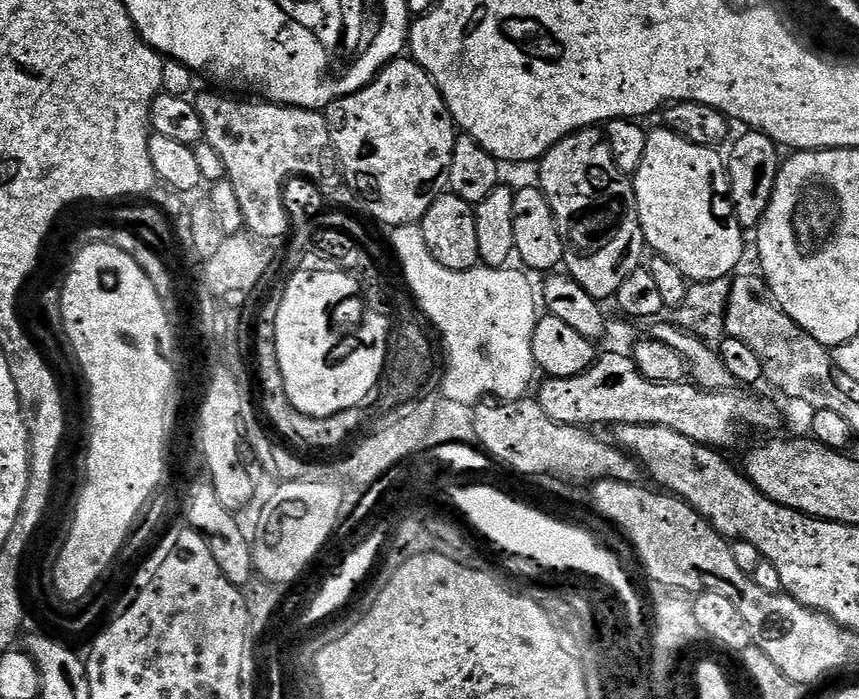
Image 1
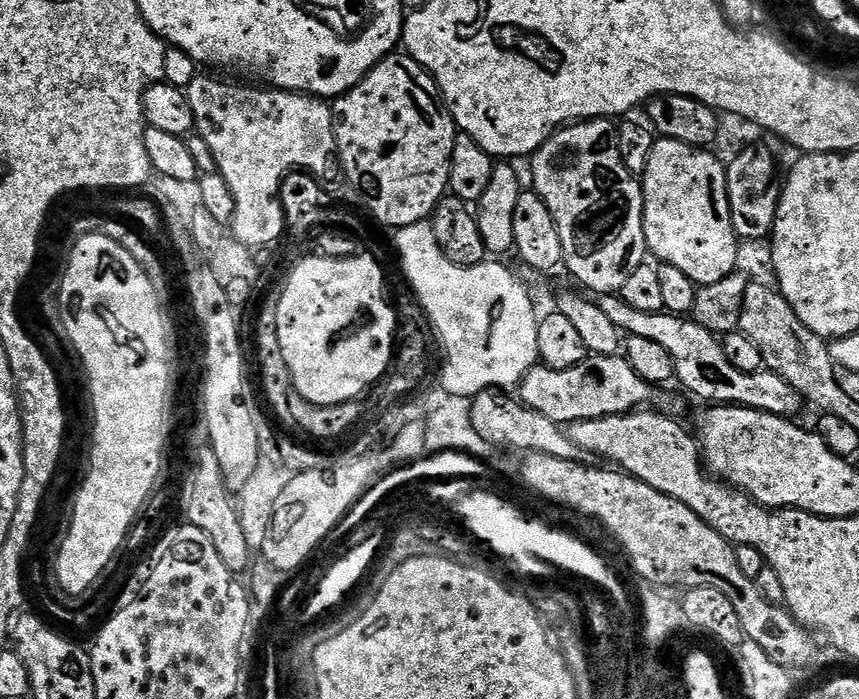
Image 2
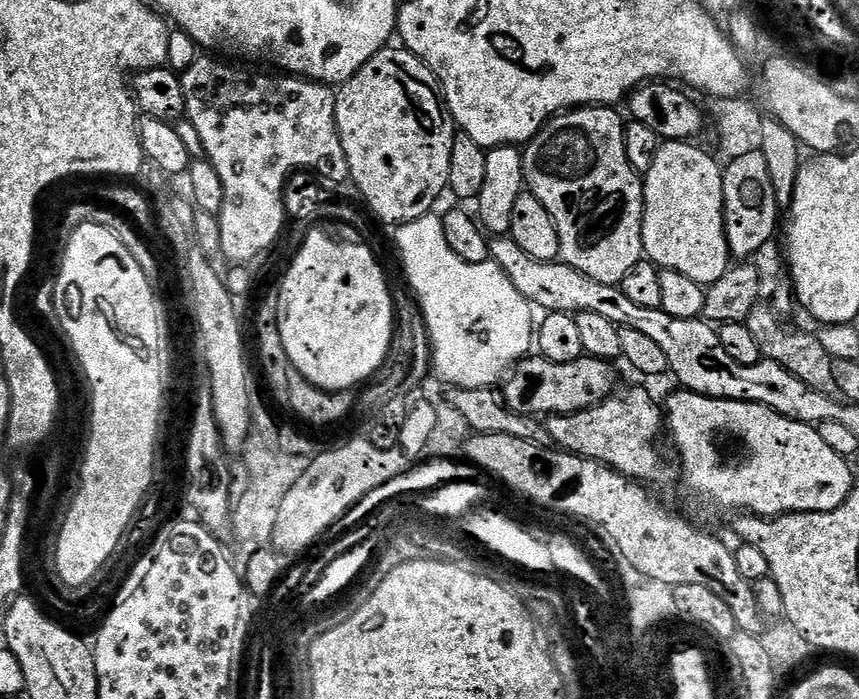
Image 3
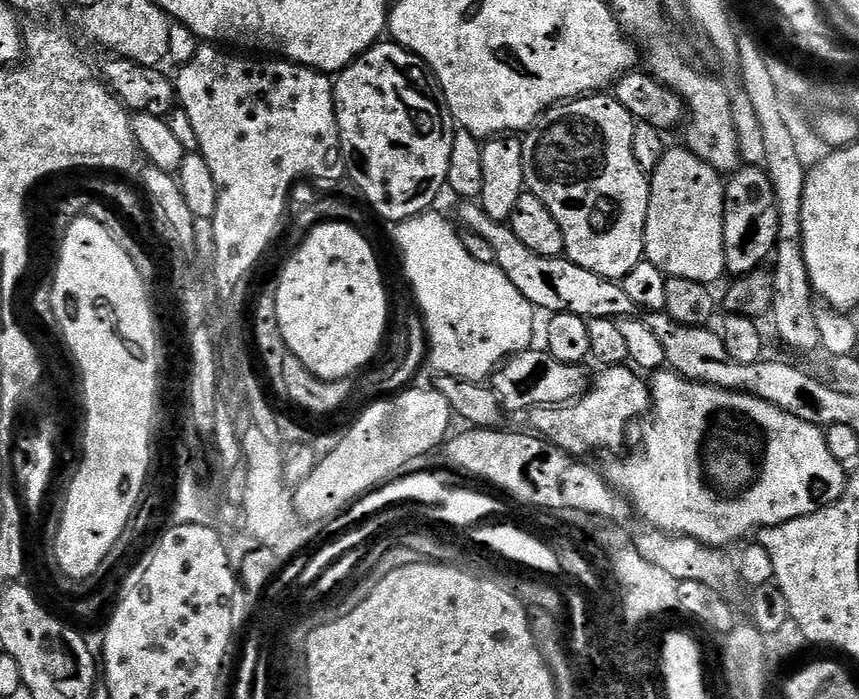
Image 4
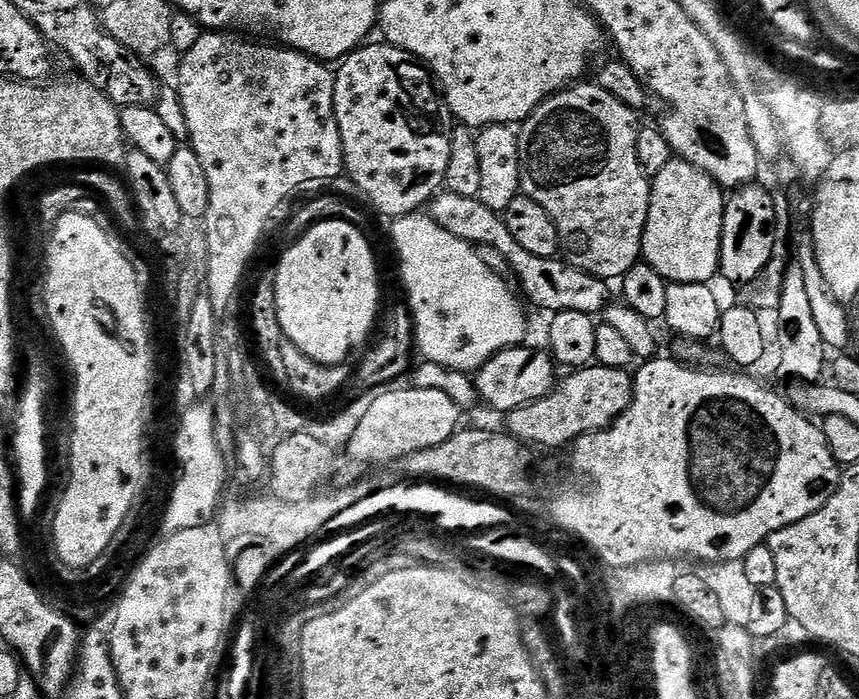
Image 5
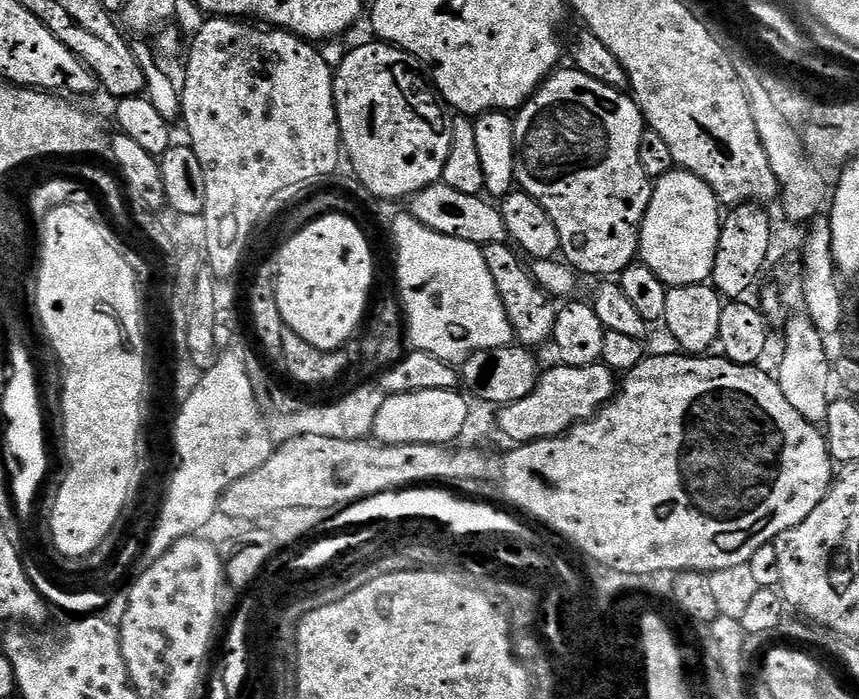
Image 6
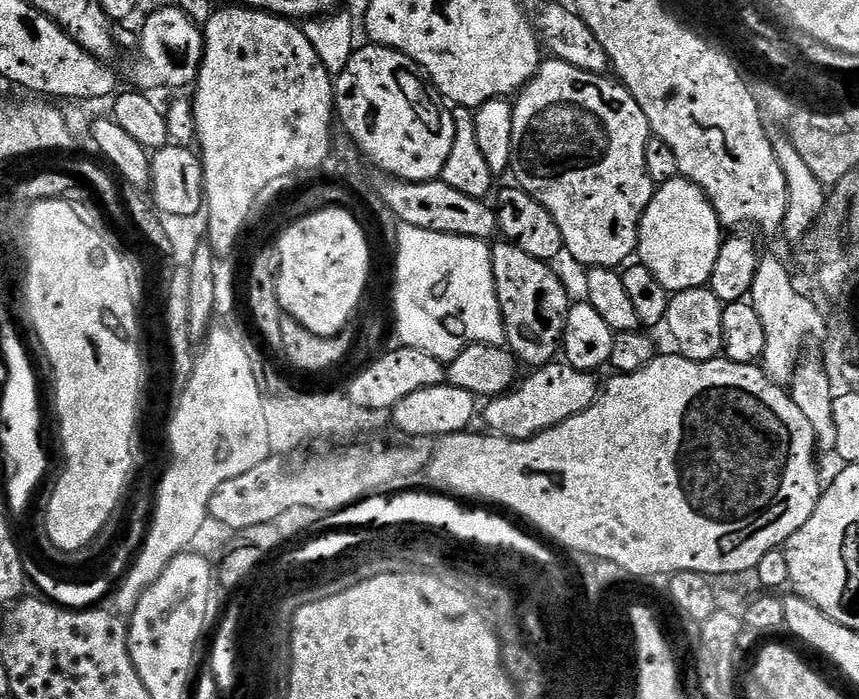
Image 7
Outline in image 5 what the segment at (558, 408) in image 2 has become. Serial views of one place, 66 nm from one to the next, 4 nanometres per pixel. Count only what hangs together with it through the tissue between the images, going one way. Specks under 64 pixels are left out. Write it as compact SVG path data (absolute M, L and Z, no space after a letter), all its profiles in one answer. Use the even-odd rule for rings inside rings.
M517 346L502 350L494 354L494 358L487 360L474 374L477 397L483 403L485 400L490 407L497 408L501 414L510 413L518 406L526 406L530 402L538 402L538 398L550 394L558 383L558 368L553 357L543 347L528 347Z

